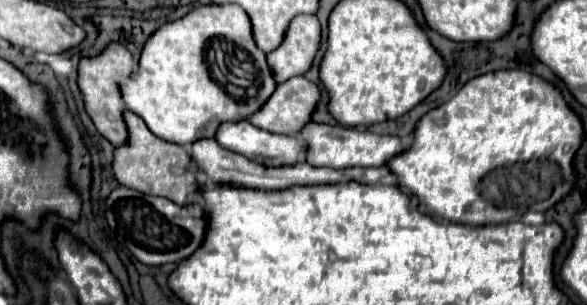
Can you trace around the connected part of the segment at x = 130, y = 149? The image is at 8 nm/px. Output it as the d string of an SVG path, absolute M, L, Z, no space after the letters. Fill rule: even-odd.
M126 112L124 114L128 130L130 130L130 142L126 146L116 148L114 152L114 176L120 184L124 184L126 188L132 188L140 194L148 194L148 196L164 196L172 202L176 202L178 206L188 206L192 202L200 202L202 196L198 194L202 184L198 184L192 176L190 170L174 170L174 168L186 168L192 164L192 156L190 156L190 148L186 146L174 146L170 142L162 142L158 136L154 136L146 122L132 114Z

